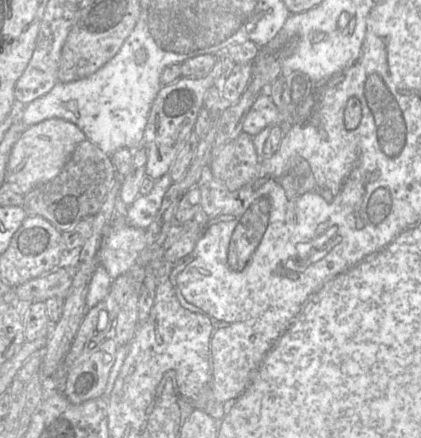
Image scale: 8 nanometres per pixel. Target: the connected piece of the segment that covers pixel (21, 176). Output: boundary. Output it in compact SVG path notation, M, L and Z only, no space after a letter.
M52 118L27 126L12 148L5 181L13 184L22 194L26 195L35 187L55 178L77 145L86 139L85 134L77 125L60 118Z

